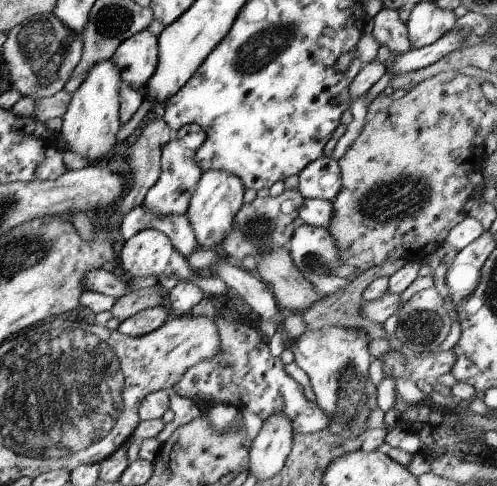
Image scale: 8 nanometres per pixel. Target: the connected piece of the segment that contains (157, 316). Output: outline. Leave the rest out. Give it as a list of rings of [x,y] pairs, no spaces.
[[[165,306],[149,307],[145,310],[140,310],[120,321],[117,330],[122,335],[129,335],[132,337],[149,334],[153,330],[157,330],[167,319],[171,318],[170,313],[167,312]]]

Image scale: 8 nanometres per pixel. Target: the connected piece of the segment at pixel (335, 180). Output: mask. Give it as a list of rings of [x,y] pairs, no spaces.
[[[319,157],[298,172],[298,188],[301,196],[307,198],[333,200],[341,186],[337,161],[329,157]]]

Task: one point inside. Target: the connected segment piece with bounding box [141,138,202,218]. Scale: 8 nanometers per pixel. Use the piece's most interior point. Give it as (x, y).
(169, 195)

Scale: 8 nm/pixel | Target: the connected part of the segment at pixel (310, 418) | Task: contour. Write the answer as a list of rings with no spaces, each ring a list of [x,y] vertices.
[[[207,296],[201,298],[201,302],[193,306],[190,312],[199,317],[215,318],[220,352],[186,368],[179,382],[172,386],[171,392],[196,404],[200,403],[203,408],[210,404],[231,404],[238,410],[248,410],[257,414],[262,421],[269,418],[273,412],[283,412],[291,422],[293,435],[314,433],[327,428],[329,416],[321,412],[315,406],[315,402],[303,396],[303,388],[287,375],[279,357],[269,354],[267,338],[258,325],[253,325],[247,319],[227,322],[225,318],[219,316],[219,312],[215,310]]]

